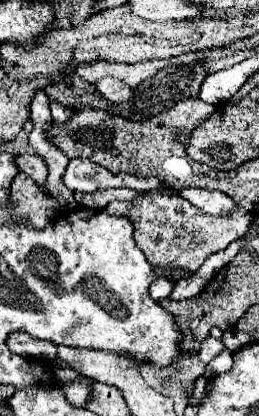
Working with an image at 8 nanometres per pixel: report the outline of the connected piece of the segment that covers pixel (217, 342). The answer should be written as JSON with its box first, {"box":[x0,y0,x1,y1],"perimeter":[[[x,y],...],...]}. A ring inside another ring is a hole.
{"box":[198,336,224,364],"perimeter":[[[206,336],[206,338],[204,338],[204,342],[202,342],[202,348],[200,348],[198,356],[200,356],[200,360],[202,360],[204,364],[208,364],[216,354],[220,354],[220,352],[222,352],[222,348],[224,348],[224,344],[222,344],[222,340],[220,340],[220,338]]]}

